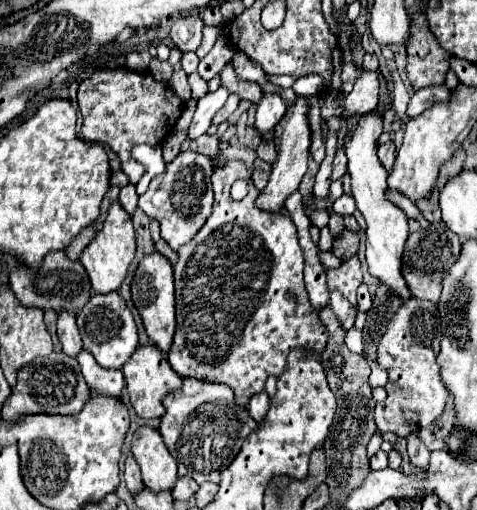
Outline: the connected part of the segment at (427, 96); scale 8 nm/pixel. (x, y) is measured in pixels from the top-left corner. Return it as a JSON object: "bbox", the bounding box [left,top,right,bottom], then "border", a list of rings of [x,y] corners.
{"bbox":[407,86,451,116],"border":[[[431,86],[431,88],[421,88],[413,94],[409,106],[407,106],[407,114],[409,116],[419,116],[423,110],[431,108],[433,104],[439,102],[449,102],[451,100],[451,90],[447,86]]]}

